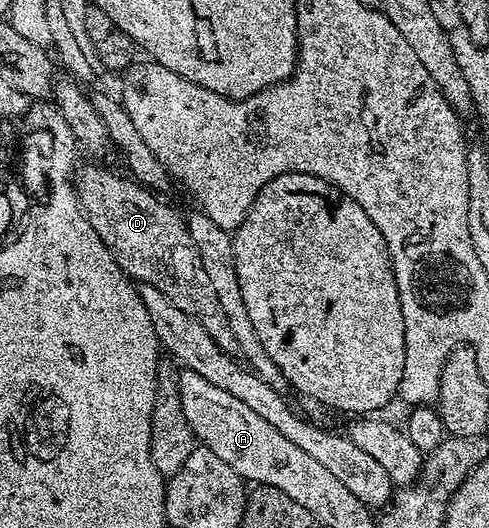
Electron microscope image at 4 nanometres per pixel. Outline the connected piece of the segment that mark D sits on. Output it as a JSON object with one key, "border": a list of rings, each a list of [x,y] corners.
{"border":[[[83,166],[78,167],[73,178],[75,195],[79,201],[79,206],[83,209],[85,220],[101,236],[101,240],[109,248],[113,260],[119,265],[123,273],[128,278],[139,284],[153,284],[157,292],[165,292],[185,316],[193,316],[213,336],[213,340],[225,353],[232,356],[239,354],[237,339],[233,336],[229,328],[229,320],[225,316],[225,311],[221,309],[221,303],[217,300],[217,292],[213,292],[213,284],[209,280],[205,268],[201,264],[201,256],[197,256],[197,248],[187,231],[187,224],[184,215],[178,214],[171,206],[166,206],[162,202],[162,197],[156,196],[145,186],[140,186],[138,182],[130,177],[122,178],[119,174],[114,174],[111,170],[106,170],[103,166]]]}

